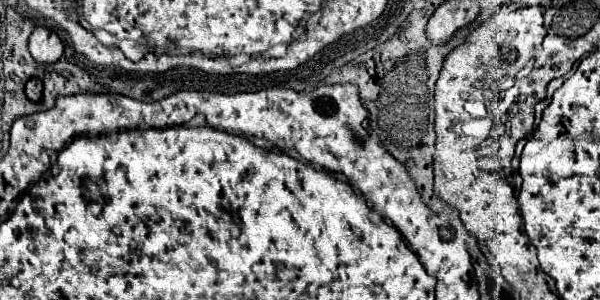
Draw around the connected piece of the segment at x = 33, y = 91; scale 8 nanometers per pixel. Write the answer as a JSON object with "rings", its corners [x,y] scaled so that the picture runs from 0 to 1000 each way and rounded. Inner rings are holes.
{"rings":[[[50,263],[43,277],[43,317],[53,330],[53,337],[63,337],[70,323],[70,270],[67,263]]]}

